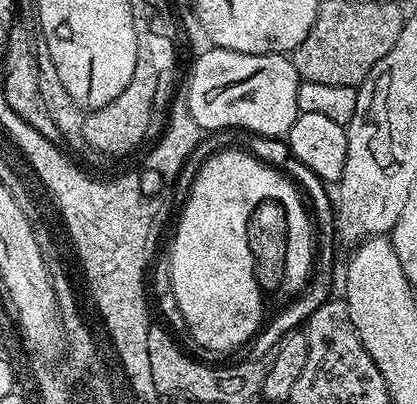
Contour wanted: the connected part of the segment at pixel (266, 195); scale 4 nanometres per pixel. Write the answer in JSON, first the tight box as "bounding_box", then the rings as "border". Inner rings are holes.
{"bounding_box":[169,150,313,351],"border":[[[238,150],[218,151],[205,161],[205,165],[201,165],[187,202],[182,204],[183,216],[179,219],[179,228],[175,231],[175,240],[172,241],[171,250],[169,250],[172,265],[172,291],[177,297],[181,317],[184,318],[186,334],[191,334],[207,351],[231,351],[242,343],[250,344],[264,322],[265,292],[259,287],[255,276],[255,259],[251,251],[248,231],[251,215],[259,203],[273,197],[288,202],[286,207],[288,253],[285,256],[282,290],[291,291],[290,293],[302,291],[313,270],[313,223],[307,220],[308,208],[304,207],[299,196],[295,194],[295,186],[287,180],[287,176],[279,174],[274,167],[261,162],[246,150]]]}

